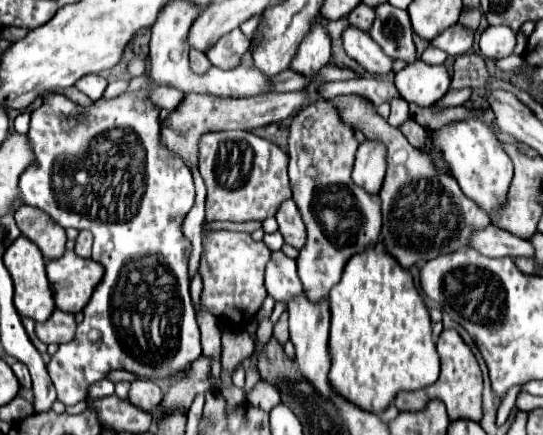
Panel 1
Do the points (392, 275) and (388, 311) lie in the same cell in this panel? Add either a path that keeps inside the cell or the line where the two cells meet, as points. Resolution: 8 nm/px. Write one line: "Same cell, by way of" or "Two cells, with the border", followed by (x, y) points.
Same cell, by way of (387, 309)

